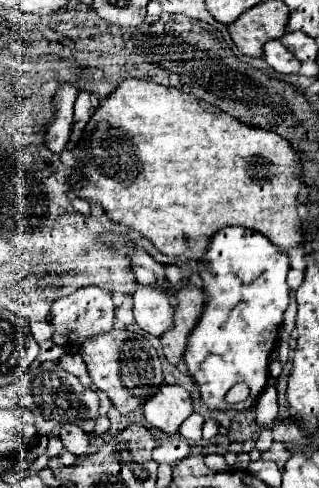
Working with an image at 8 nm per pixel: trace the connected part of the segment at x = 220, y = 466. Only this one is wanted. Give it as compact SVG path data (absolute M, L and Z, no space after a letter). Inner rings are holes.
M206 455L204 461L206 461L206 465L212 471L228 471L228 465L226 465L226 461L224 461L222 455Z

